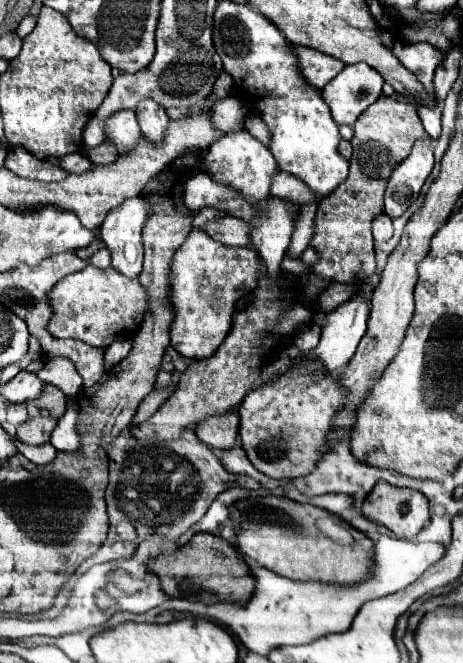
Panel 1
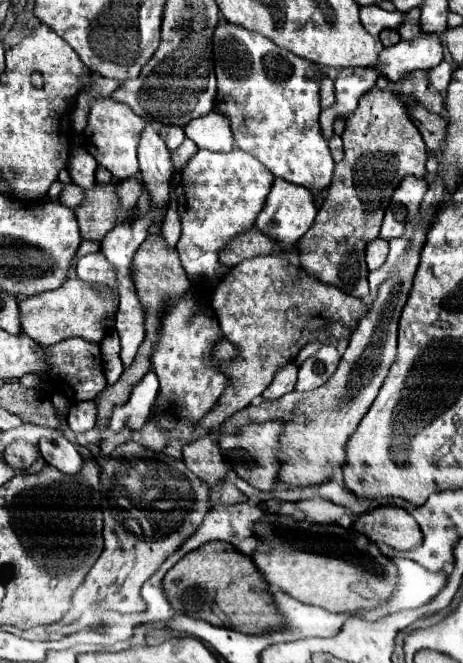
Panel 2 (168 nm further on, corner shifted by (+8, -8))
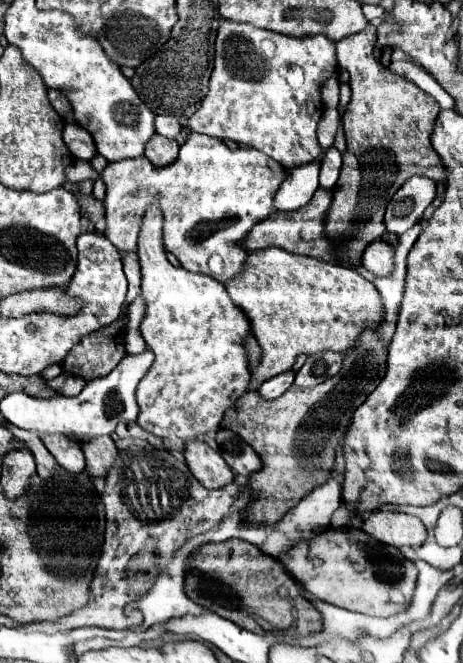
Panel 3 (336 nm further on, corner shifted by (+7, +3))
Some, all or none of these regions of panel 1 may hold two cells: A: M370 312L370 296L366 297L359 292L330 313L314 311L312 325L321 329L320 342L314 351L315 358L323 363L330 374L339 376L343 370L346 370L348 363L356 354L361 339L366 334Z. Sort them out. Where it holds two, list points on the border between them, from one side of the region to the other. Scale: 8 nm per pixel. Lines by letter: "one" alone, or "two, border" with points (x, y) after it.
A: one

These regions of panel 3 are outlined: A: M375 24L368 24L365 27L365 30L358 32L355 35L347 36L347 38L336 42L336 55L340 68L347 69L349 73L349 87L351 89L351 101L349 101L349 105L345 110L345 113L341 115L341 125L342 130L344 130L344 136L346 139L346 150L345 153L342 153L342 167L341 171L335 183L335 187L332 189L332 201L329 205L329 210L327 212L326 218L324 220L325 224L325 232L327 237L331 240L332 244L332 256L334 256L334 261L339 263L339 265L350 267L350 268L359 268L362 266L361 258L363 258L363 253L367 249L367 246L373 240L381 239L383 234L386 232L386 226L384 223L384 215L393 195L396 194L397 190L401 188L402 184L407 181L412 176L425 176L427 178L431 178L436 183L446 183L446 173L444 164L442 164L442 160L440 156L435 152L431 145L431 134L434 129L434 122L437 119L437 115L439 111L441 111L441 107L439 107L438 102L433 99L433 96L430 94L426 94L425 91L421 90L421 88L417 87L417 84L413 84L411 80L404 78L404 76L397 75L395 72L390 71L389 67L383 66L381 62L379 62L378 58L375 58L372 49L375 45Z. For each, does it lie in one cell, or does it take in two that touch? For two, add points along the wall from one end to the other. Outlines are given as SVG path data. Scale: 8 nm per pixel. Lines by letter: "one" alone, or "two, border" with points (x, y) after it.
A: one

